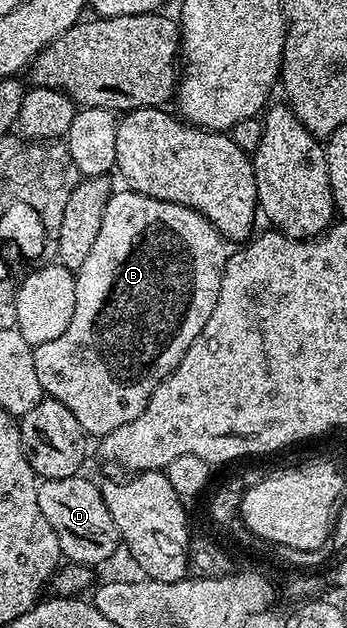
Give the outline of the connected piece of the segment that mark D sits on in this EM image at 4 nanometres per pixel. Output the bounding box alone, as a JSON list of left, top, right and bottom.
[38,473,120,565]

